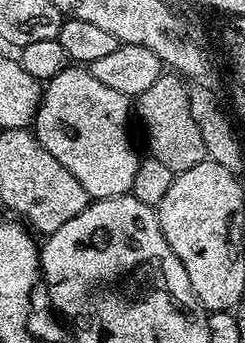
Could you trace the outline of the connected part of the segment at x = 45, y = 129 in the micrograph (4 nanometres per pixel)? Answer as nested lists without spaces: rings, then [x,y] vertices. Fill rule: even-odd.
[[[68,65],[57,77],[46,80],[43,97],[33,120],[35,136],[85,185],[92,200],[128,194],[141,158],[131,144],[127,118],[132,118],[133,103],[117,89],[109,89],[83,65]]]

